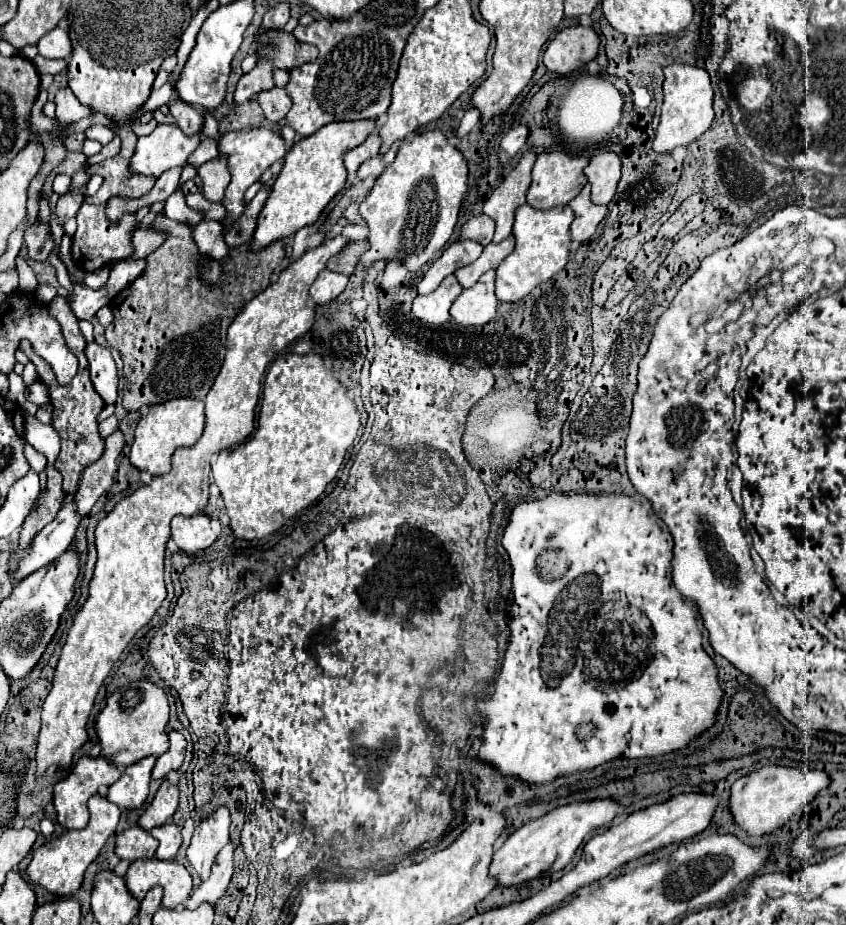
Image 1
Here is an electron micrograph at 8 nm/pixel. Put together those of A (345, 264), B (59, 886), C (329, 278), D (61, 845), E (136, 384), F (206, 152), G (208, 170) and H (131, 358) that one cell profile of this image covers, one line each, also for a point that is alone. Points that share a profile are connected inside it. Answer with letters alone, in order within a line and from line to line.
A
B D
C
E H
F
G

